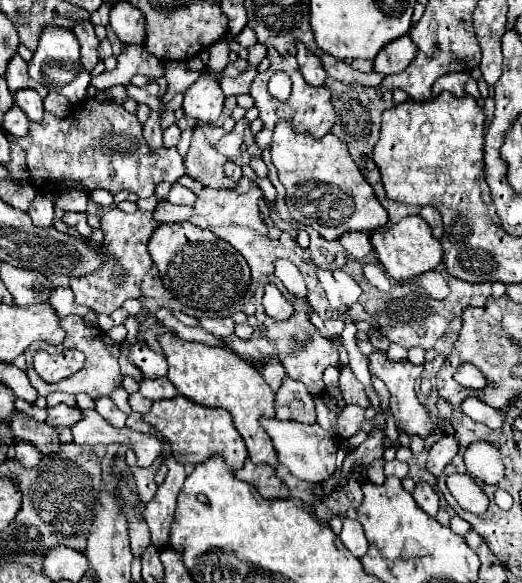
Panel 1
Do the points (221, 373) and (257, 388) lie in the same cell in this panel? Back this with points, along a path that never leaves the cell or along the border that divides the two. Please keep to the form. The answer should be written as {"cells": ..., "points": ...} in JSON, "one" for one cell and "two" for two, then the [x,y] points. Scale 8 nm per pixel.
{"cells":"one","points":[[238,388]]}

